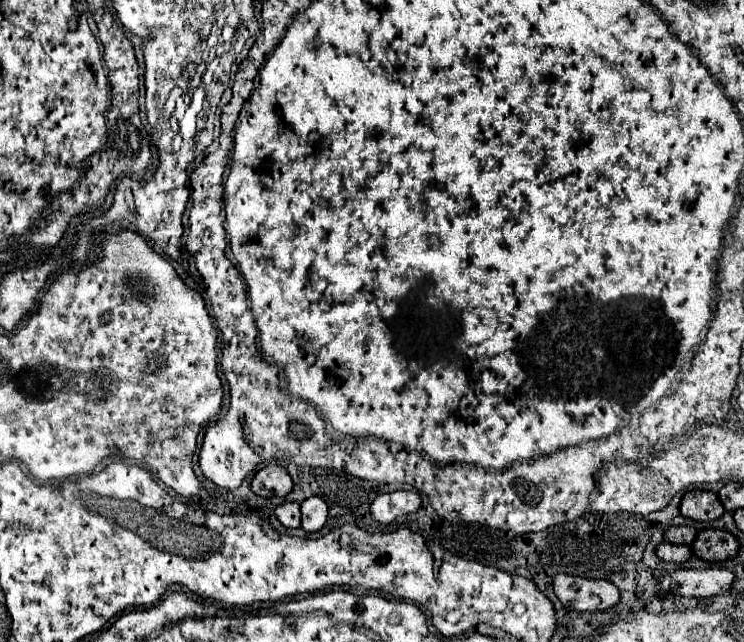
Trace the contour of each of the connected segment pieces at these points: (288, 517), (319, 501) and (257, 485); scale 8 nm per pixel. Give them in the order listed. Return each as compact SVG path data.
M282 503L276 507L274 513L284 527L300 527L300 505L298 503Z
M308 497L302 503L302 529L308 533L320 531L328 517L328 505L322 497Z
M268 465L254 475L252 491L260 497L284 497L292 491L292 479L284 467Z

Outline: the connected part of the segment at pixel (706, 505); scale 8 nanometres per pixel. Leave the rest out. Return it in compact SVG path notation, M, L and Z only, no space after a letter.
M694 489L684 495L680 511L684 517L694 521L716 521L718 517L722 517L724 507L716 493Z

